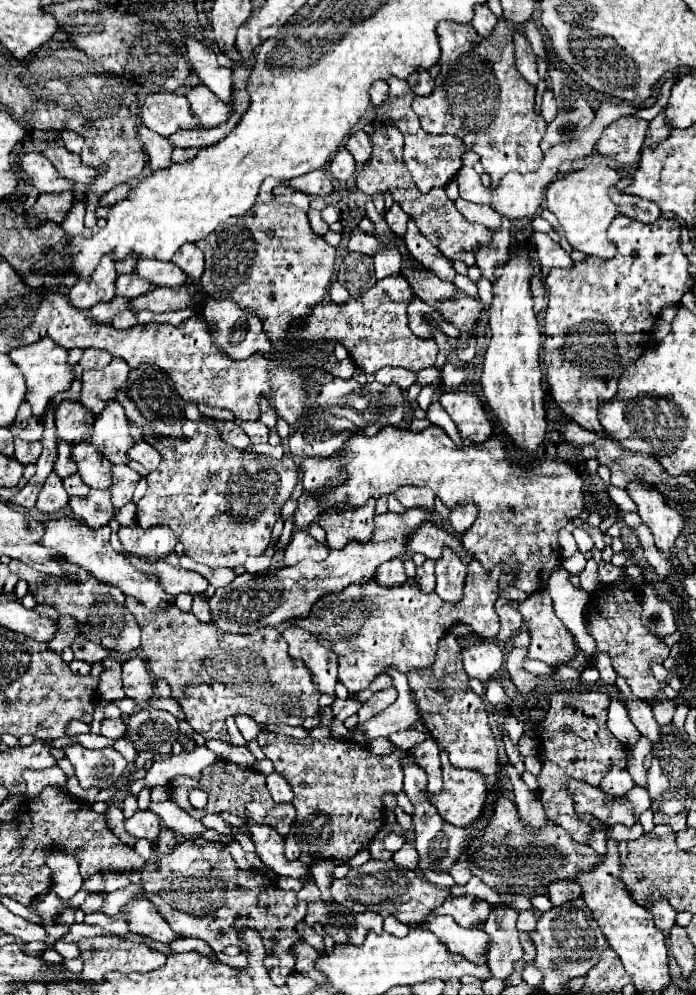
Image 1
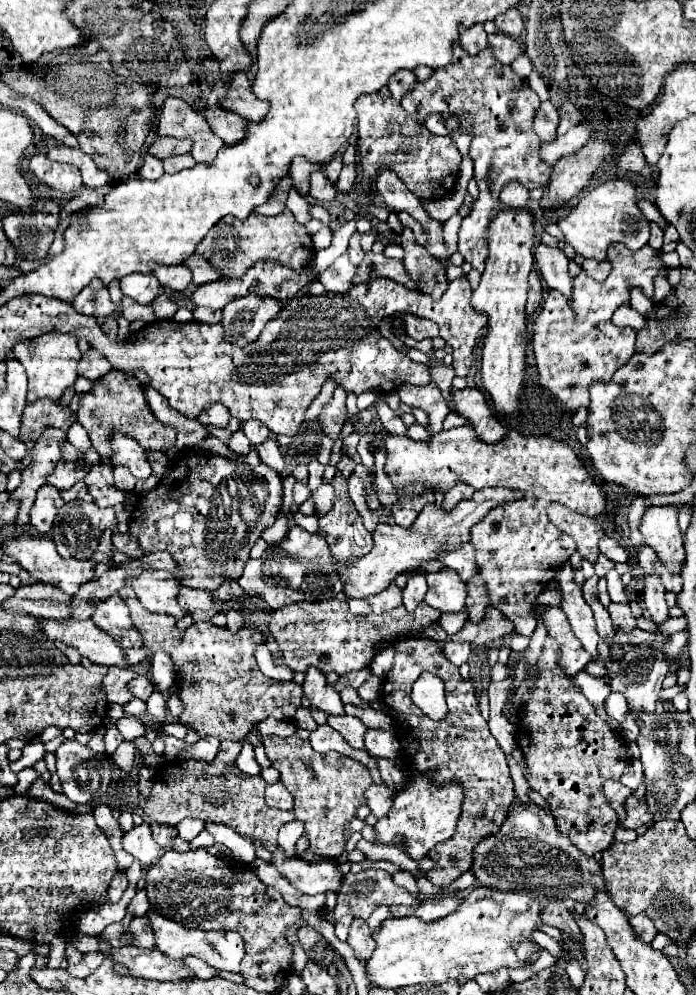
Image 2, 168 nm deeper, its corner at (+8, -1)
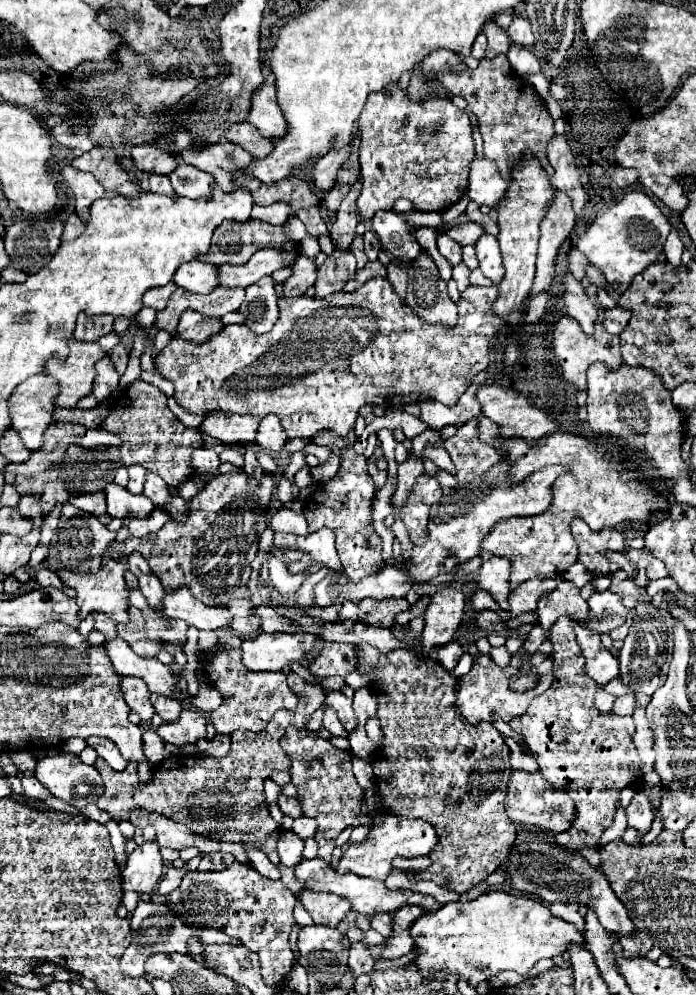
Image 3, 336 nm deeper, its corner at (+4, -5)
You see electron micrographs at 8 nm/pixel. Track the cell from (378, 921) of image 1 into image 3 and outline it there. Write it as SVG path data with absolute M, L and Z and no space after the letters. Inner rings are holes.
M363 942L351 944L351 948L349 948L349 968L355 972L355 976L359 976L363 972L371 972L373 962L375 962L375 958L371 956L371 950L369 950L367 944L363 944Z

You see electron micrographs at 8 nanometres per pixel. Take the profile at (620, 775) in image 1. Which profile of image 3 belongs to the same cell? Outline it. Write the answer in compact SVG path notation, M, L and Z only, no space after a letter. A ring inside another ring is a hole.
M635 792L635 796L631 798L631 804L625 808L627 812L627 822L631 828L639 830L639 832L649 832L651 822L653 822L653 812L651 812L651 804L649 798L645 796L645 792Z

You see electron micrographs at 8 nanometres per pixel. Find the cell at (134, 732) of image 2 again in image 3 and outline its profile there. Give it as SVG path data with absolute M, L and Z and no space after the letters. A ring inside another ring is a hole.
M183 710L181 718L177 718L175 722L163 722L155 732L165 742L175 744L175 746L193 744L199 738L205 738L207 718L205 718L205 714L201 714L197 710Z

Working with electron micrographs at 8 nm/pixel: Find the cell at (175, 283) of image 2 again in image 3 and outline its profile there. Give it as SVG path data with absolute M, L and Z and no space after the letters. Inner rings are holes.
M199 260L187 262L187 264L177 268L173 282L177 286L189 290L189 292L207 294L207 292L211 292L213 288L219 286L219 282L217 282L217 266L211 266L211 264L199 262Z

